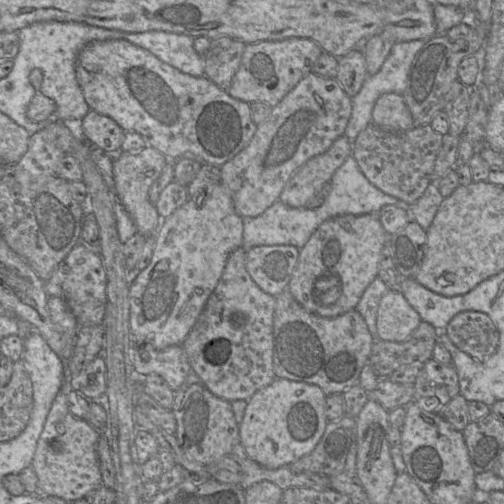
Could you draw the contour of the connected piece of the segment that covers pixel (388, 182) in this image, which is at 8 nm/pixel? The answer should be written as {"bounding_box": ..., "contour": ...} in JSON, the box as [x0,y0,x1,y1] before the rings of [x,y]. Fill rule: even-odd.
{"bounding_box":[351,123,443,206],"contour":[[[371,123],[358,134],[351,155],[370,183],[410,206],[432,182],[435,160],[442,143],[443,135],[436,132],[431,125],[414,127],[405,132],[392,132]]]}

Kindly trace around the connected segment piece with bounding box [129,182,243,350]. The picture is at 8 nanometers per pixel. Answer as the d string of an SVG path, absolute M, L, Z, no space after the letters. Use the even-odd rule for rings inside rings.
M221 182L206 188L196 200L188 198L188 200L181 207L177 208L169 217L162 219L161 225L156 233L156 244L149 265L144 270L136 271L132 274L132 281L129 290L130 335L132 339L148 342L156 350L163 350L173 345L182 345L202 313L207 300L216 288L224 271L228 257L235 249L242 245L243 218L236 212L228 189Z

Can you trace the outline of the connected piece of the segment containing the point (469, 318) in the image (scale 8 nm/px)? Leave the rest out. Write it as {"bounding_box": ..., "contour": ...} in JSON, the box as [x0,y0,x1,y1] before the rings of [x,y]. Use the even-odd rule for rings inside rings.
{"bounding_box":[439,311,499,361],"contour":[[[462,311],[456,314],[447,327],[439,332],[444,332],[458,349],[479,361],[492,355],[499,343],[499,332],[494,322],[489,315],[480,311]]]}

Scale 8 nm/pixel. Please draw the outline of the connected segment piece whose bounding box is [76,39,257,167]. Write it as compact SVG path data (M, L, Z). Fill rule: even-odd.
M107 40L93 41L86 45L79 53L76 63L76 78L82 89L84 98L90 107L99 114L105 115L113 119L125 132L135 132L140 134L146 141L146 146L158 150L169 160L176 161L179 158L193 158L202 164L210 164L214 166L222 166L231 160L241 150L243 150L253 138L257 125L252 120L251 106L247 102L237 100L229 95L229 93L218 87L206 76L194 77L185 74L167 63L159 60L154 54L146 49L136 46L126 40Z

